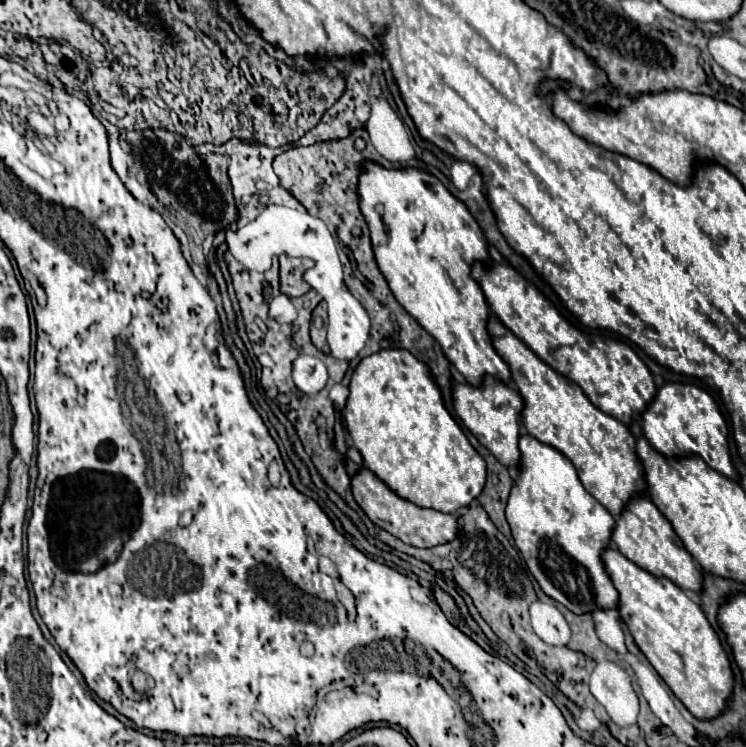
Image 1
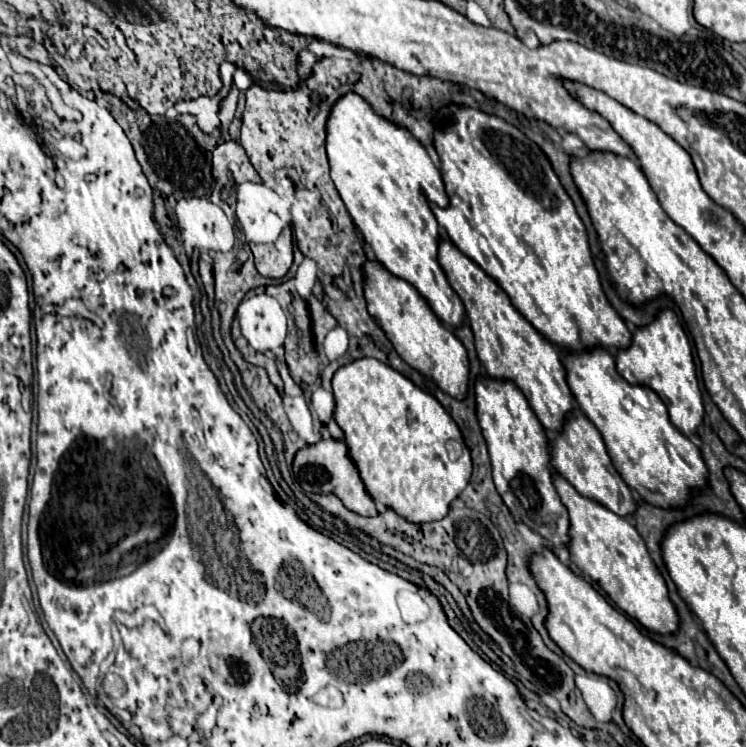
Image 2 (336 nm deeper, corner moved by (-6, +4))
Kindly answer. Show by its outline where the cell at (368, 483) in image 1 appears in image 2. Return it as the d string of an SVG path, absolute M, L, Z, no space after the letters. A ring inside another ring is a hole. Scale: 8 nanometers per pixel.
M320 440L318 444L310 444L300 448L300 452L296 452L294 456L294 464L292 464L292 474L298 480L298 484L302 486L302 490L308 494L334 494L342 500L342 504L360 514L360 516L376 516L376 504L370 498L370 494L366 492L360 474L354 466L354 462L348 456L348 448L342 440Z

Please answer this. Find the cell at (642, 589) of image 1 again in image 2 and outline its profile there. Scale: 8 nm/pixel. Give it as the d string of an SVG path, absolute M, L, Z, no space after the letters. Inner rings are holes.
M558 472L552 474L552 480L570 516L568 550L572 564L576 564L584 576L592 578L592 582L596 582L618 608L638 620L644 628L658 634L674 632L678 628L678 612L668 598L666 582L654 566L636 528L622 516L610 512L606 506L584 498Z

